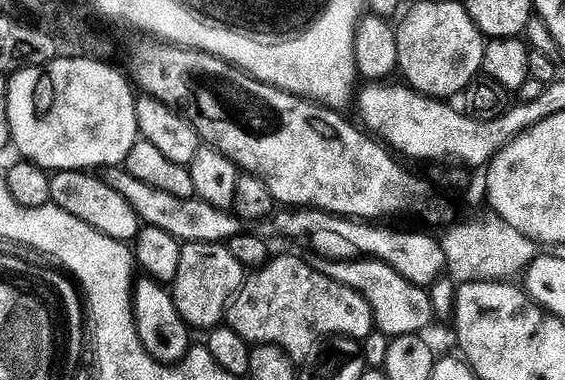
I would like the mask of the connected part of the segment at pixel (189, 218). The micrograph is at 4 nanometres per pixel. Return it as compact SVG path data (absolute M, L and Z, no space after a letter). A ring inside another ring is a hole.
M121 166L106 167L101 168L98 174L103 183L130 202L131 208L145 226L162 229L163 232L170 233L181 243L224 243L243 234L244 224L235 214L227 210L216 209L196 197L178 198L177 195L162 190L158 185L151 182L148 184L124 170L126 169Z

